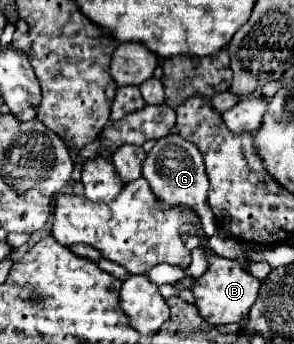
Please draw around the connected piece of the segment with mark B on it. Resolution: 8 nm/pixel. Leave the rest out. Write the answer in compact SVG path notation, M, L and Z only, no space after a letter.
M213 257L207 273L197 279L197 283L193 285L191 291L195 295L195 305L199 307L201 317L213 325L219 325L219 323L243 321L249 315L249 309L257 299L259 285L261 285L261 281L257 277L253 277L245 267L241 267L241 263L237 263L233 259Z

